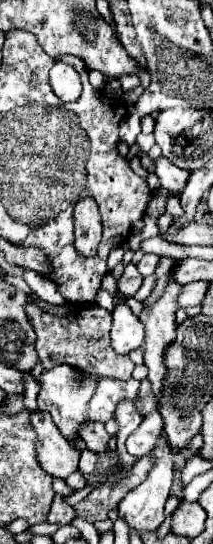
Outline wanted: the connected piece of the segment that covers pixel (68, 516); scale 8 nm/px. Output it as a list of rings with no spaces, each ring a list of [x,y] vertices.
[[[56,496],[52,502],[52,510],[48,514],[48,522],[50,524],[58,524],[58,526],[66,526],[76,518],[76,512],[70,504],[66,504],[62,500],[62,496]]]

